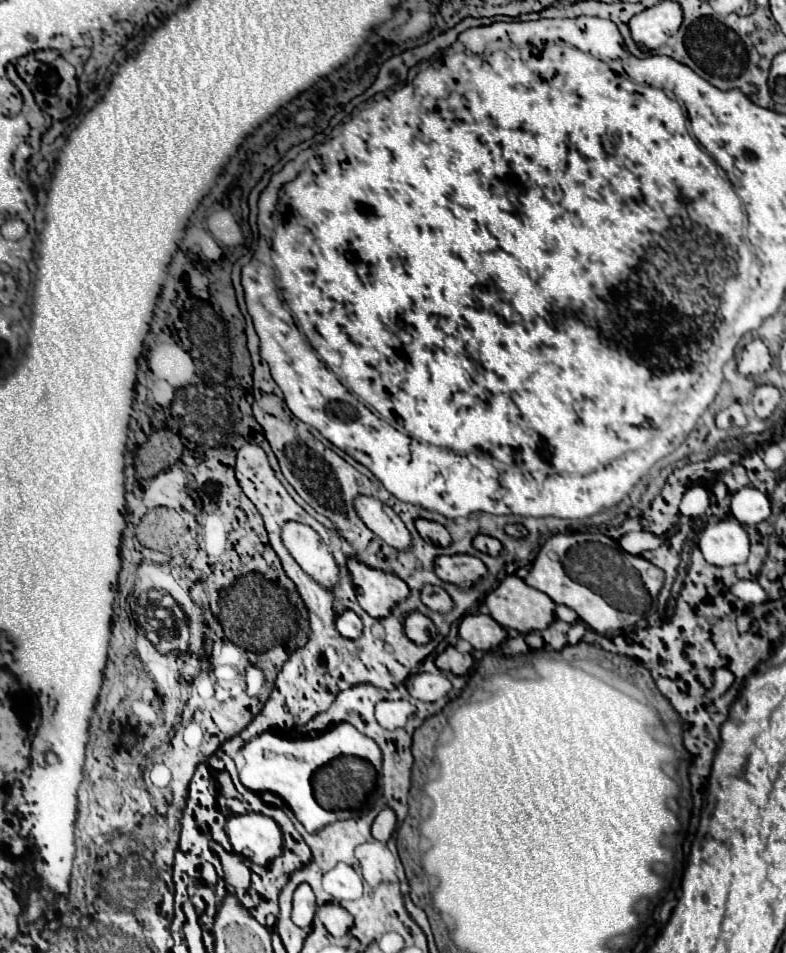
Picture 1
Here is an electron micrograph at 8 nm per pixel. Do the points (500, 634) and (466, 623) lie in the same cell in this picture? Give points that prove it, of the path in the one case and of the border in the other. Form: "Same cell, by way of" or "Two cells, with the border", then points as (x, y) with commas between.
Same cell, by way of (483, 629)

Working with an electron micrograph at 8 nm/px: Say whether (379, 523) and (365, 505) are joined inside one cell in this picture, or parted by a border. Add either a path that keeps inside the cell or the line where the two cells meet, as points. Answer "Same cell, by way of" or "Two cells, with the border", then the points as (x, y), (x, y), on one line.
Same cell, by way of (377, 512)

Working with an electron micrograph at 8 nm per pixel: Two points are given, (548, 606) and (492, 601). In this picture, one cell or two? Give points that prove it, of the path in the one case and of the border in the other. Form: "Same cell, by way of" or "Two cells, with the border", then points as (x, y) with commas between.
Same cell, by way of (519, 610)

